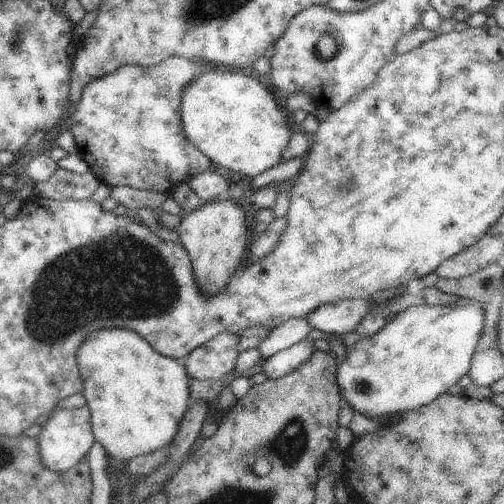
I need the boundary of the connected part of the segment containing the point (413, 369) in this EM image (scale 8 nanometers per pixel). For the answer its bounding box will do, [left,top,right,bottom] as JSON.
[335,297,485,419]

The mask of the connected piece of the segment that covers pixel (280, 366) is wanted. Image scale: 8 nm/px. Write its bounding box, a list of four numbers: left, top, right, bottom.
[264,340,314,380]

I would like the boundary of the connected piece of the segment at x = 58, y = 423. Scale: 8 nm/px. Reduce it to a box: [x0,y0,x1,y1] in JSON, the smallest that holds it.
[36,405,95,471]

